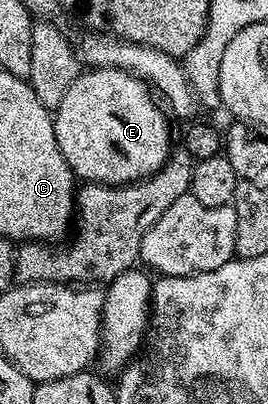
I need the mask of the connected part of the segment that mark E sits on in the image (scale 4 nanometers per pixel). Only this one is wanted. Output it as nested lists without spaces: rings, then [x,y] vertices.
[[[112,66],[84,69],[79,77],[73,80],[73,84],[69,84],[65,96],[61,96],[61,104],[54,107],[53,117],[55,139],[61,148],[61,156],[65,156],[76,179],[84,183],[128,186],[130,182],[139,182],[142,178],[156,174],[167,163],[167,156],[173,149],[171,130],[167,127],[168,115],[164,107],[157,101],[151,87],[130,70]]]

